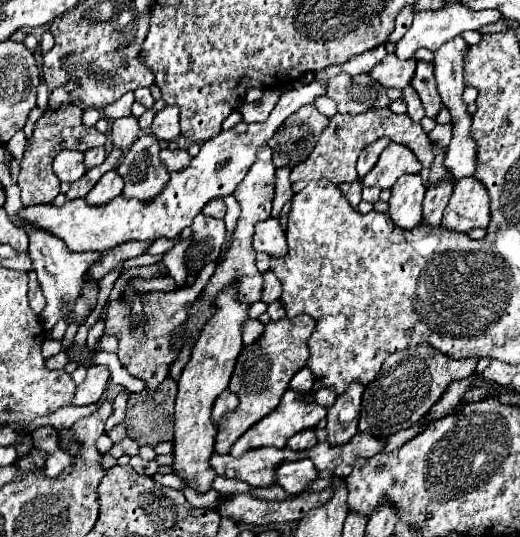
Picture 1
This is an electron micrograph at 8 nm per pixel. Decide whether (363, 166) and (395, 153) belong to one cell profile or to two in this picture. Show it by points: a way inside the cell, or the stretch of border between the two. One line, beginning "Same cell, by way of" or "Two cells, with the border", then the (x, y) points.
Two cells, with the border (362, 178), (372, 171), (378, 158), (380, 158), (380, 154), (384, 152), (391, 142)

